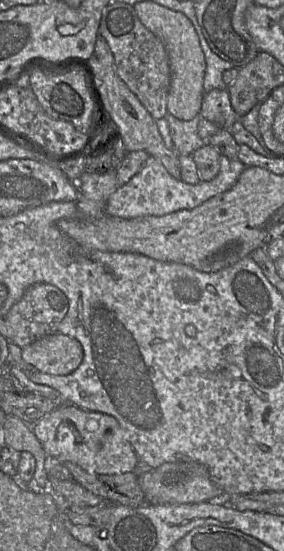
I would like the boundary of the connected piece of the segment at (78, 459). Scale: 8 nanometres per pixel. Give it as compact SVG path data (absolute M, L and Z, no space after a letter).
M62 404L55 410L43 416L31 425L32 430L40 441L48 458L55 463L63 464L72 462L89 473L101 475L115 475L126 472L138 472L140 462L130 441L126 438L126 432L119 422L112 416L84 410L72 404Z

